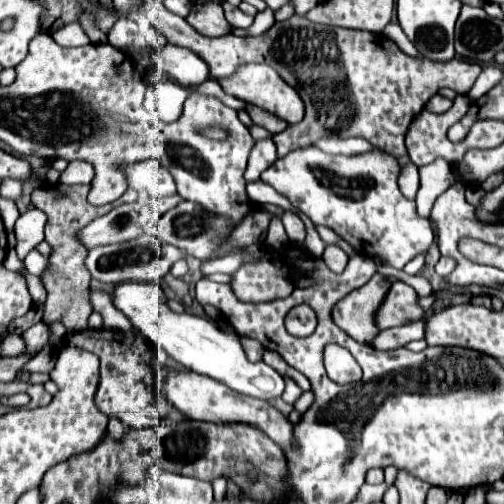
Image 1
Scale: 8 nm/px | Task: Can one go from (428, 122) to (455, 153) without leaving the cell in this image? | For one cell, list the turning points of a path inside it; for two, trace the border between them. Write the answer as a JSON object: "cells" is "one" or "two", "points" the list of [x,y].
{"cells":"one","points":[[437,131],[435,140]]}

